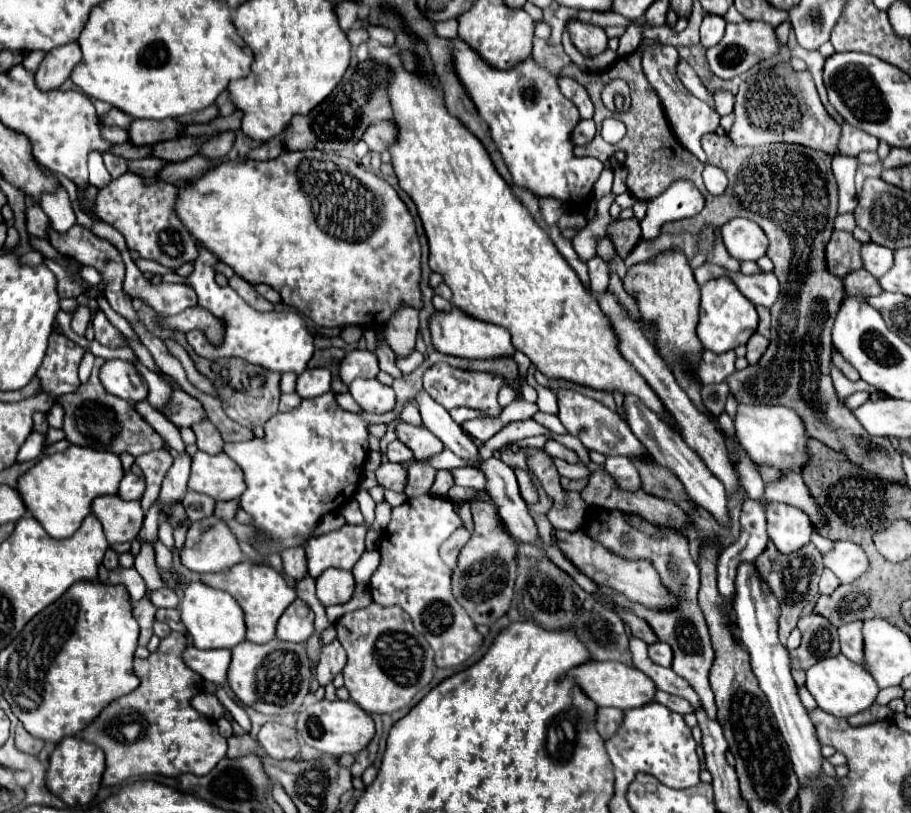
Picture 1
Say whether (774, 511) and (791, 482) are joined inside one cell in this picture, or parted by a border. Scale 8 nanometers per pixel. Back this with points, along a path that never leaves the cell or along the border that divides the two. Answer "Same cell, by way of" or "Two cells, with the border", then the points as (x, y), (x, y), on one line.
Two cells, with the border (765, 500), (790, 504), (791, 506), (796, 506), (797, 508), (804, 510), (809, 515), (809, 518), (811, 518), (811, 522), (815, 526)

